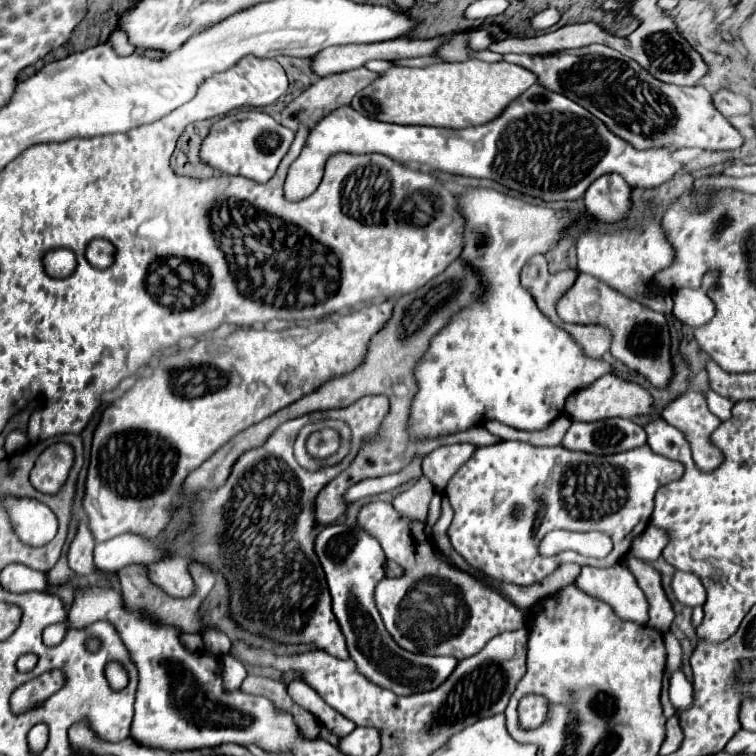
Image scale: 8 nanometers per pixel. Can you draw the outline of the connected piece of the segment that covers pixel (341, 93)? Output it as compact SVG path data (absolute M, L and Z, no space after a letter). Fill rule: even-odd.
M357 68L357 70L349 70L343 74L333 74L327 78L319 78L315 80L307 90L303 90L289 106L285 106L285 110L279 116L279 122L287 128L293 130L295 124L305 124L307 128L313 128L325 114L329 114L331 110L349 104L351 102L351 94L357 94L359 90L363 90L371 80L375 80L379 74L369 72L367 68Z

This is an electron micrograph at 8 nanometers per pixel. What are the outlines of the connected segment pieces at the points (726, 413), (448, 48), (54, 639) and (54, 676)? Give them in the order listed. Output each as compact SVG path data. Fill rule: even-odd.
M711 390L705 392L705 398L707 398L709 410L711 410L719 420L727 420L727 418L731 416L731 408L733 408L731 400L725 400L723 396L719 396L717 392L711 392Z
M455 34L451 40L443 42L437 48L435 56L439 56L445 62L455 62L455 60L461 60L463 62L463 60L469 60L473 50L469 48L467 40L469 40L469 34Z
M63 624L47 626L45 632L43 632L43 640L45 640L45 644L49 644L49 646L59 644L59 642L63 640L63 636L65 636L65 626L63 626Z
M57 670L41 674L39 678L35 678L31 682L25 682L23 686L17 688L17 692L11 696L11 710L25 712L31 706L49 698L61 686L63 686L63 676Z

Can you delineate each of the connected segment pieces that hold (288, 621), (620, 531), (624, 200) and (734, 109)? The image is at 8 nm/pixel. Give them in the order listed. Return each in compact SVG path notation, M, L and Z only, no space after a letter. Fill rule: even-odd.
M363 396L363 398L359 398L357 402L353 402L353 404L351 404L351 406L347 406L347 408L339 408L339 410L331 410L331 412L311 412L311 414L307 414L307 416L301 416L301 418L295 418L295 420L287 420L287 422L285 422L285 424L283 424L283 426L281 426L281 428L279 428L277 432L273 432L273 436L271 436L271 438L269 438L269 440L267 440L267 442L265 442L265 444L263 444L261 448L255 448L255 450L249 450L249 452L245 452L245 454L241 456L241 460L239 460L239 462L237 462L237 464L233 466L233 472L231 472L231 476L229 476L229 480L225 482L225 486L223 486L223 488L219 488L219 490L210 491L210 492L207 490L203 490L203 492L199 492L199 494L197 494L197 496L194 497L195 506L193 507L193 524L191 524L191 526L187 528L187 532L185 532L185 534L183 534L181 538L177 538L177 540L175 540L175 546L173 546L173 548L175 548L175 556L173 556L173 558L169 558L169 560L163 560L163 562L157 562L157 564L149 564L149 576L151 576L151 580L153 580L155 584L159 584L159 586L161 586L161 588L163 588L163 590L165 590L165 592L167 592L169 596L173 596L173 598L191 598L191 596L195 594L195 582L193 582L193 578L191 578L191 574L189 574L189 570L187 570L187 562L189 562L189 560L193 560L193 558L195 558L195 560L201 560L201 562L205 562L205 564L209 564L209 566L211 566L213 570L217 570L217 572L221 572L221 574L225 574L225 578L227 578L227 584L229 584L229 590L231 590L231 612L233 612L233 618L235 618L235 622L237 622L237 624L241 624L243 628L247 628L247 630L251 630L251 632L255 632L255 634L261 634L261 636L267 636L267 638L273 638L273 640L277 640L277 642L289 642L289 644L299 644L299 642L307 642L307 644L315 644L317 648L321 648L321 650L325 650L325 652L329 652L331 656L337 656L337 658L349 658L349 652L347 652L347 646L345 646L345 636L341 634L341 628L339 628L339 622L335 620L335 614L333 614L333 610L331 610L331 600L329 600L329 588L327 588L327 582L323 582L323 568L321 568L321 564L319 564L319 562L315 562L315 552L311 550L311 548L313 548L313 542L315 542L315 518L313 518L313 500L315 500L315 496L317 496L317 492L319 492L319 490L321 490L321 488L323 488L323 486L325 486L327 482L331 482L331 480L333 480L333 478L335 478L335 476L337 476L337 474L339 474L339 472L343 470L343 466L341 466L341 464L335 464L335 466L327 466L327 468L319 468L319 470L313 470L313 472L311 472L311 470L305 470L305 468L301 468L301 466L297 464L297 460L295 460L295 456L293 456L293 442L295 442L295 438L297 438L297 434L299 434L299 428L303 428L305 424L313 424L313 422L321 422L321 420L325 420L325 418L335 418L335 420L343 420L343 422L345 422L345 418L347 418L347 426L351 428L351 452L349 452L349 458L353 460L353 458L355 458L355 454L357 454L357 450L359 450L359 446L361 446L361 440L363 440L363 438L369 438L369 436L373 436L373 434L377 432L377 428L381 426L381 420L383 420L383 416L387 414L387 410L389 410L389 400L387 400L387 396ZM267 456L275 456L277 460L283 460L283 462L287 462L287 466L291 468L291 472L295 472L295 478L299 480L299 486L301 489L299 502L301 505L303 505L303 508L301 508L301 512L299 512L299 516L297 516L297 518L293 520L293 524L295 524L295 528L293 528L293 534L291 534L291 536L287 536L287 540L285 540L285 542L281 542L281 556L265 556L265 570L253 570L253 558L249 560L249 556L237 556L237 552L239 552L239 544L235 544L235 540L231 540L231 532L229 532L229 528L233 526L231 530L235 530L235 534L243 534L243 530L251 530L249 534L243 534L241 538L247 538L247 536L249 536L249 538L255 538L255 528L257 528L257 526L259 526L259 522L261 522L261 498L259 498L259 492L261 492L261 486L263 486L263 464L265 464L265 462L269 462L269 460L267 460ZM239 480L243 480L241 484L245 484L245 488L247 488L247 490L245 490L245 488L243 488L243 492L241 492L241 490L235 490L235 486L239 484ZM233 490L235 490L235 492L237 492L239 496L243 496L243 498L241 498L241 500L243 500L243 504L241 504L241 508L239 508L239 516L235 516L235 522L231 522L231 512L229 512L229 516L227 516L227 518L225 516L226 505L233 497L232 496Z
M515 440L477 448L445 488L455 510L449 528L451 544L467 564L495 580L533 584L561 564L555 556L541 558L537 554L537 542L549 530L599 530L611 536L611 554L603 560L573 554L573 562L607 568L623 560L633 538L641 536L647 528L655 508L655 492L663 484L679 480L683 472L683 464L655 454L647 444L609 456L575 452L561 446L539 448ZM515 504L525 508L521 518L513 518Z
M607 174L595 180L584 194L587 212L597 220L613 222L629 208L631 186L619 174Z
M721 90L715 94L713 98L715 108L719 108L719 112L723 112L723 116L735 116L735 114L749 114L751 104L745 96L737 96L729 90Z

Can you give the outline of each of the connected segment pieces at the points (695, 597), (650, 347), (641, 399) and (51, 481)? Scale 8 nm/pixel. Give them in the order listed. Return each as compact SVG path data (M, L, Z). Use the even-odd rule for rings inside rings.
M675 572L671 578L671 590L679 604L695 608L705 602L705 590L695 574L689 572Z
M579 274L575 284L557 302L557 314L565 324L603 326L611 332L611 356L627 368L643 374L655 388L663 388L671 378L669 362L669 326L665 314L659 314L627 296L621 296L595 276Z
M607 374L607 376L601 376L599 380L591 382L587 388L573 392L567 398L565 414L571 420L581 420L581 422L595 422L595 420L615 417L631 418L631 416L637 416L637 414L647 414L651 410L651 404L653 404L653 400L647 394L647 390L643 390L637 384L621 382L619 378Z
M57 442L43 450L30 472L30 482L43 494L55 494L73 466L73 448Z

